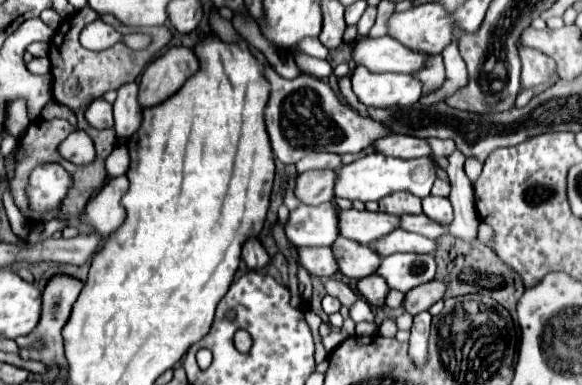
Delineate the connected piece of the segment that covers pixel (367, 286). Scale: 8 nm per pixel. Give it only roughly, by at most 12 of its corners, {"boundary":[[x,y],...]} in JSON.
{"boundary":[[381,277],[357,281],[357,291],[369,305],[381,307],[389,287]]}

